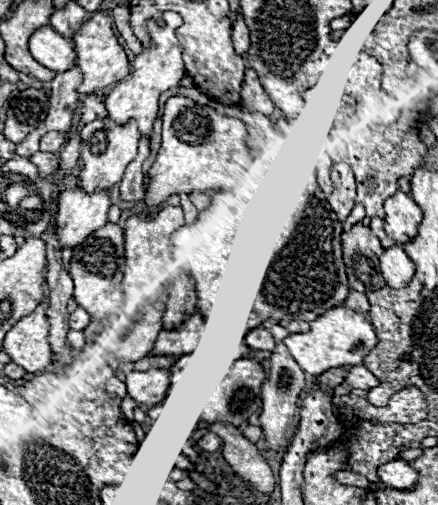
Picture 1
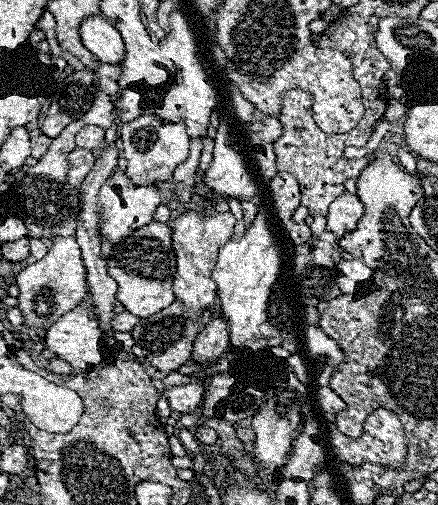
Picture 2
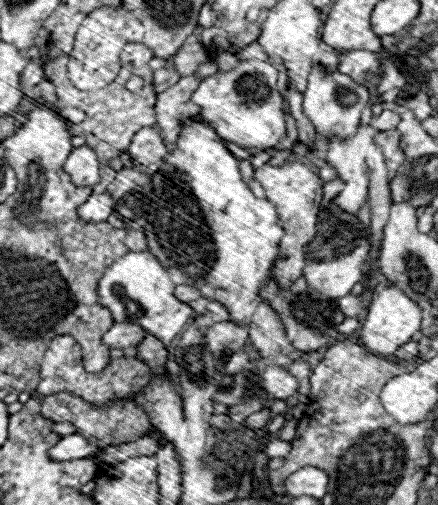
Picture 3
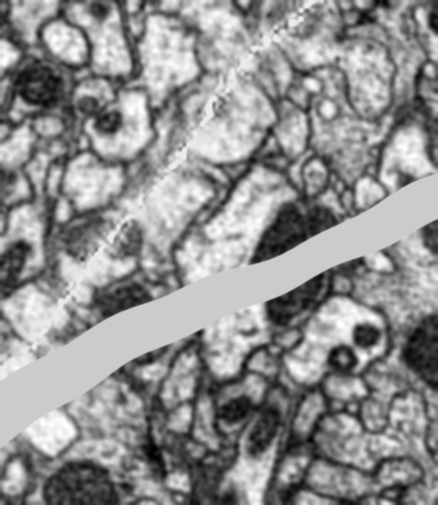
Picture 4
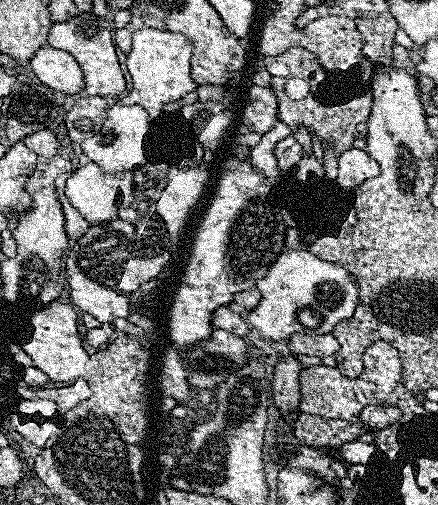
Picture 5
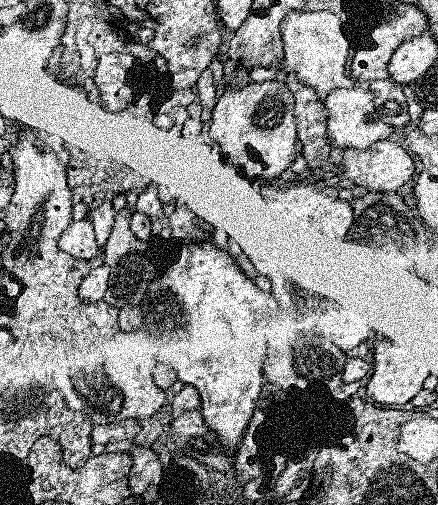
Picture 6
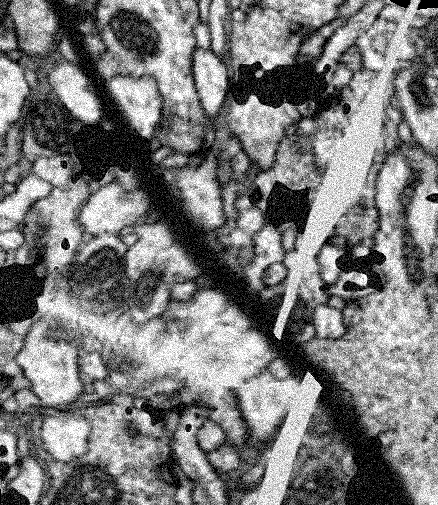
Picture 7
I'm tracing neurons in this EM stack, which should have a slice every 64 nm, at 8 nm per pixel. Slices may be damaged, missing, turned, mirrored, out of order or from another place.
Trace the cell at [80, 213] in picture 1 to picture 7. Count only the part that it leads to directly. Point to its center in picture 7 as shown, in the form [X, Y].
[108, 212]

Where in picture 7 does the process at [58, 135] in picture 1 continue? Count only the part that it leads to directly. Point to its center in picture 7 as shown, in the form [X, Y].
[56, 172]

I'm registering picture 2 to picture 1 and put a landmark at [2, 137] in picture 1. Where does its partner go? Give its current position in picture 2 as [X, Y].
[38, 131]

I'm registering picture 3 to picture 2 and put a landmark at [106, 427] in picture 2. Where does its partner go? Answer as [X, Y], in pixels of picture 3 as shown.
[360, 417]

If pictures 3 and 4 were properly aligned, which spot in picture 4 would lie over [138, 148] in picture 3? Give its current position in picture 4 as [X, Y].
[322, 175]

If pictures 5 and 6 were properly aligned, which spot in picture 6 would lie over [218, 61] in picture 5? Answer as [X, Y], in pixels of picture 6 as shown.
[257, 44]

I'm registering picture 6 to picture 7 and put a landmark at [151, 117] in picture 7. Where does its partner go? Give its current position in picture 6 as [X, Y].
[290, 39]

